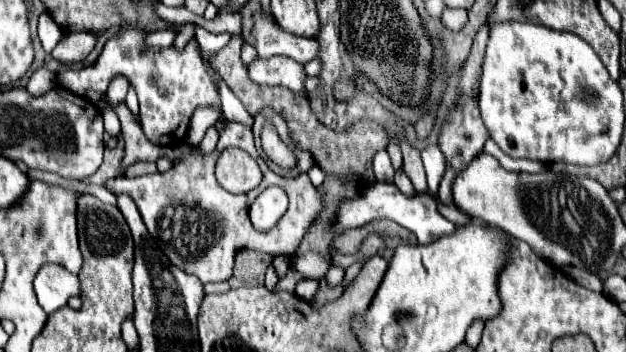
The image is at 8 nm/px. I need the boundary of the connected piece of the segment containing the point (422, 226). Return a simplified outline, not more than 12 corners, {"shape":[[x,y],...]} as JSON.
{"shape":[[374,183],[342,203],[334,231],[392,219],[420,245],[456,231],[430,195]]}

